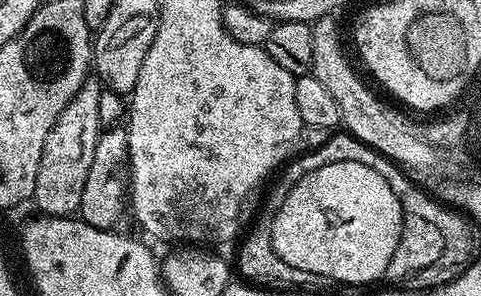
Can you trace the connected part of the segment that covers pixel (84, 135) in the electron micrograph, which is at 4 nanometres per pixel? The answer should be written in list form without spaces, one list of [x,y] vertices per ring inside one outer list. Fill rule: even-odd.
[[[88,79],[81,91],[69,99],[69,103],[59,113],[49,139],[45,139],[45,151],[41,155],[41,167],[37,171],[37,183],[33,205],[39,208],[40,214],[49,217],[70,217],[78,210],[81,203],[81,191],[92,166],[94,148],[101,132],[98,119],[97,101],[101,85],[98,80]]]

